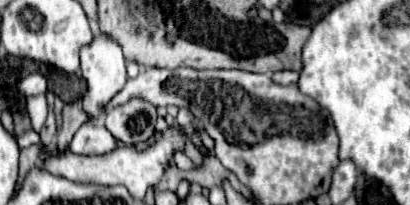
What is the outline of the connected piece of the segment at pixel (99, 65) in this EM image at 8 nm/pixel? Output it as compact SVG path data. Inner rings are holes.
M98 36L92 40L90 46L84 46L80 50L80 60L82 60L82 76L86 80L86 94L82 98L82 108L90 116L90 120L98 120L104 116L102 108L124 88L128 76L126 76L126 60L122 56L120 46L108 38L108 36Z

